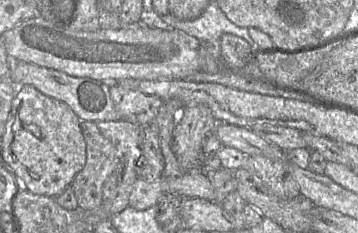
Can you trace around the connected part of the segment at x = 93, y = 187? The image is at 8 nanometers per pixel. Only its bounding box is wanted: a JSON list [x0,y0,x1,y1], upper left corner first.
[71,121,117,209]

